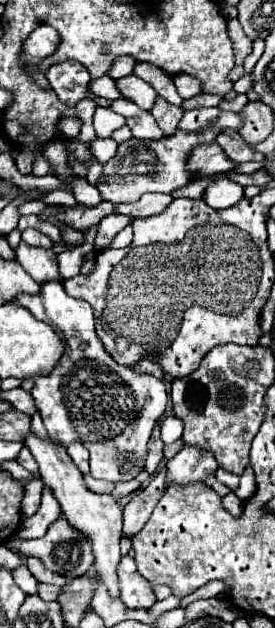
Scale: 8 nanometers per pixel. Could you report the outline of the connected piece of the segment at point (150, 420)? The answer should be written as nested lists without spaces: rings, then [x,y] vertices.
[[[46,281],[40,293],[20,293],[16,301],[38,321],[50,325],[64,345],[64,353],[48,375],[36,375],[32,397],[52,441],[82,441],[90,451],[90,475],[104,481],[130,481],[144,465],[148,437],[164,413],[166,387],[150,375],[136,375],[132,367],[118,365],[98,341],[92,307],[70,297],[62,281]]]

